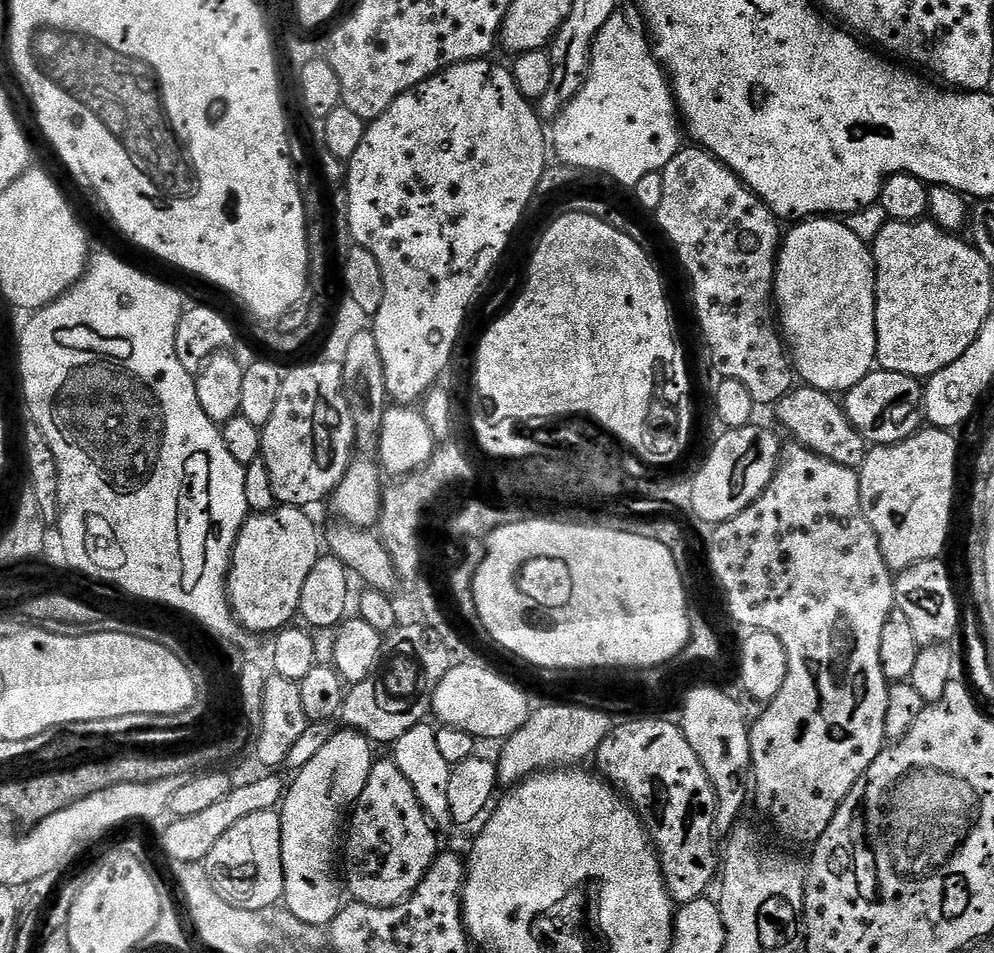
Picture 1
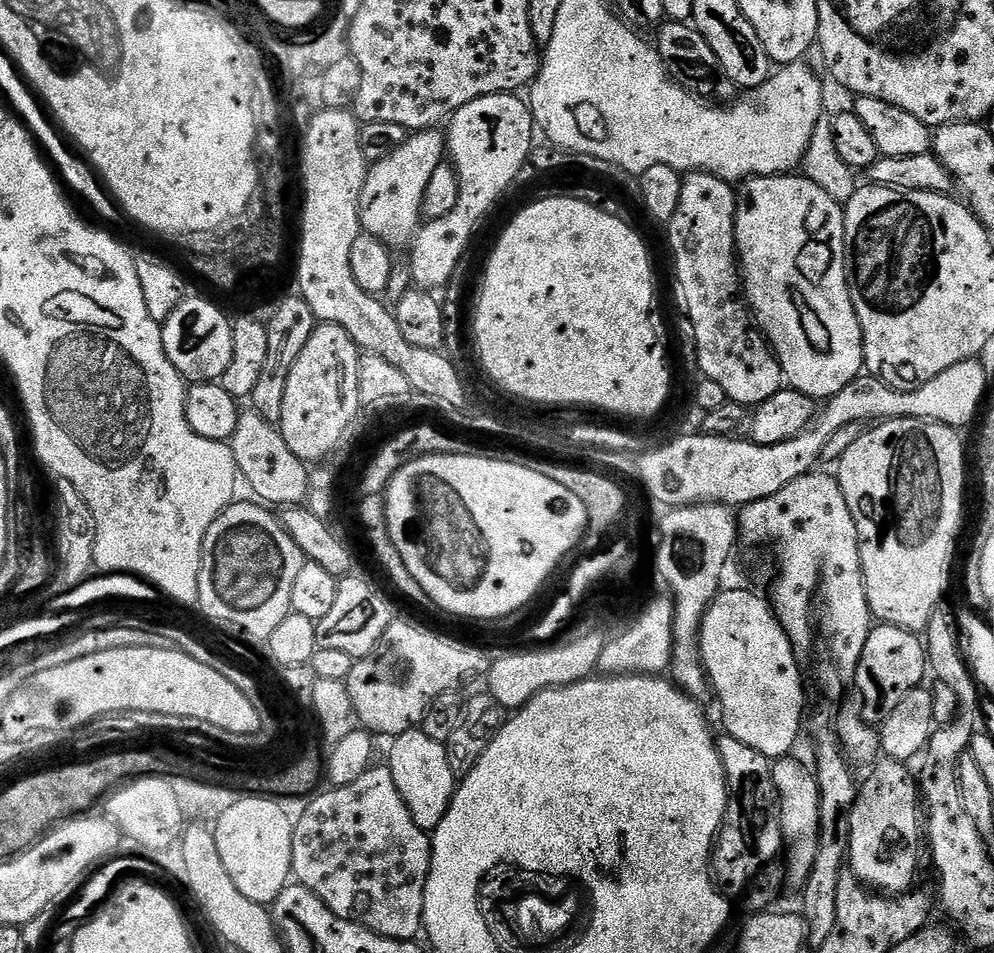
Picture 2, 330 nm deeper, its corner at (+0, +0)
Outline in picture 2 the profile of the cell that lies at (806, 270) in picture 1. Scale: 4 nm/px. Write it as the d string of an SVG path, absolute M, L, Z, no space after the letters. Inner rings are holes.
M789 174L786 176L754 176L750 180L743 181L739 185L736 194L736 255L738 257L738 267L742 273L742 292L746 297L746 303L754 317L755 323L758 325L761 332L764 333L764 339L770 342L770 347L776 354L776 361L780 364L780 369L784 371L784 379L795 391L811 396L817 402L827 402L832 396L838 394L842 389L854 382L857 376L865 371L864 366L864 339L862 338L862 326L858 322L858 314L854 310L854 302L850 302L850 286L848 281L850 279L850 260L846 255L844 246L844 209L842 204L835 201L826 191L822 190L821 186L815 185L814 182L808 180L807 176L803 174Z

